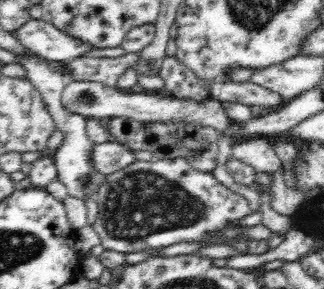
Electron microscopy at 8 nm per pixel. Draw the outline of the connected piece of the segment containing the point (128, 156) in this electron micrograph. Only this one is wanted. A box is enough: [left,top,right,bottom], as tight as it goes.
[92,141,138,175]

